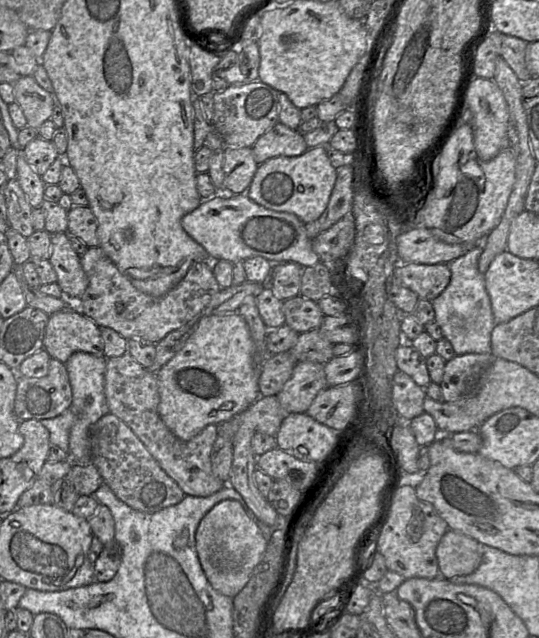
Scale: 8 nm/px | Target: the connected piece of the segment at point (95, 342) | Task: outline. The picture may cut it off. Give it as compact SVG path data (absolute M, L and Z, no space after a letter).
M77 301L68 303L65 309L49 315L43 338L45 351L62 363L75 352L104 356L100 327L75 310Z

